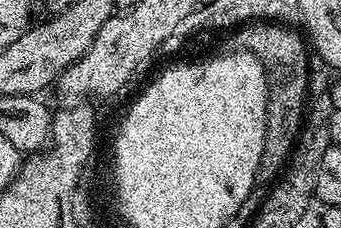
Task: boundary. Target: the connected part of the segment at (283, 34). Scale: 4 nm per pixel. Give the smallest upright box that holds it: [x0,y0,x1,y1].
[233,21,312,211]

